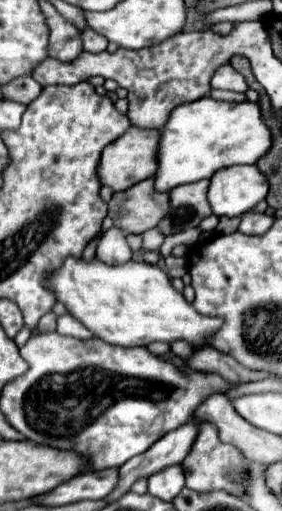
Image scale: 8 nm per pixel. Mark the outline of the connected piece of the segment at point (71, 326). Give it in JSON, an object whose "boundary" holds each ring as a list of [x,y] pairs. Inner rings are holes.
{"boundary":[[[70,314],[58,316],[58,330],[56,332],[64,334],[64,336],[74,336],[74,338],[80,338],[80,340],[92,338],[92,334],[82,324],[78,324]]]}

